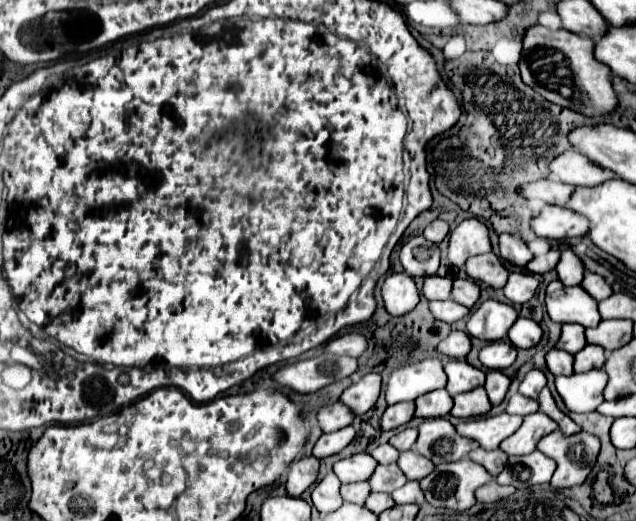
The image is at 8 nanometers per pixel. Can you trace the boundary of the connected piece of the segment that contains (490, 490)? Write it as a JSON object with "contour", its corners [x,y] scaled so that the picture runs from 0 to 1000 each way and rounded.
{"contour":[[[772,919],[769,927],[763,927],[759,935],[753,935],[753,939],[747,942],[747,954],[750,954],[750,962],[756,962],[756,965],[769,965],[769,962],[785,962],[785,958],[791,958],[791,954],[800,954],[803,946],[810,946],[810,935],[803,935],[803,931],[791,935],[791,931],[785,931],[778,919]]]}

